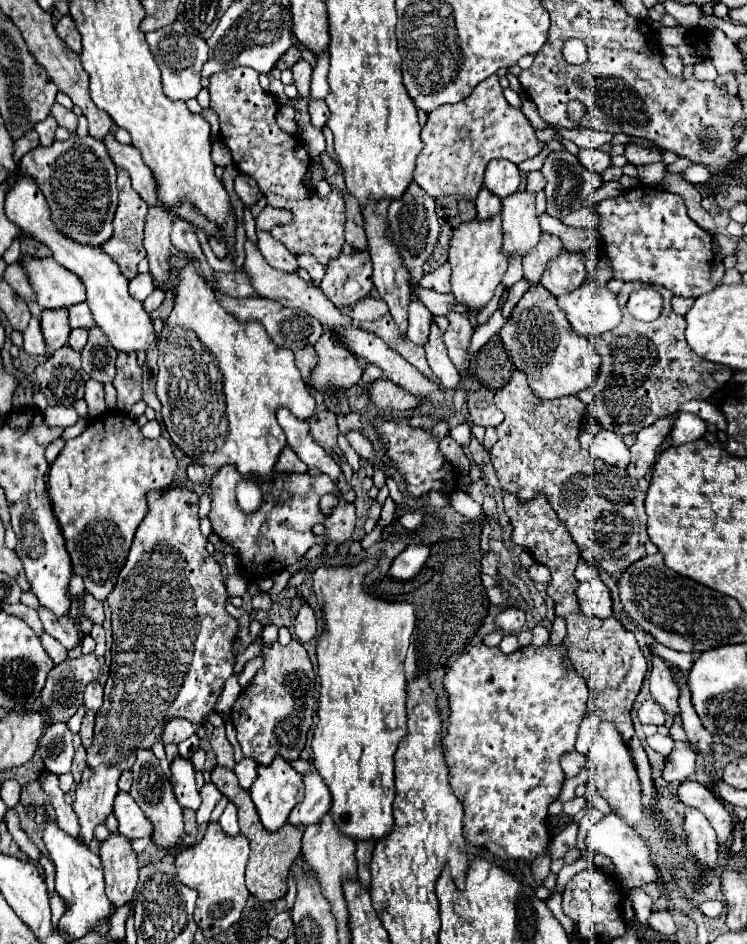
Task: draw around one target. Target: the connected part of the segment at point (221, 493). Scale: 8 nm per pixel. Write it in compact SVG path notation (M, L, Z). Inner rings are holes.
M220 467L210 479L210 491L212 491L212 509L210 509L210 523L212 531L228 545L232 545L238 553L238 559L244 567L244 571L250 575L248 581L262 579L264 575L278 573L286 567L292 567L298 559L306 555L306 551L316 545L316 543L332 543L336 541L338 545L352 539L354 533L354 523L356 523L356 513L354 505L348 503L338 485L328 479L328 475L318 475L310 477L308 473L296 475L296 473L272 473L272 483L262 483L262 493L264 493L264 505L256 513L244 513L238 509L236 503L236 479L240 479L240 473L236 467ZM332 493L340 501L336 509L332 511L330 517L324 517L320 513L320 497ZM320 523L326 527L324 535L314 535L310 529Z

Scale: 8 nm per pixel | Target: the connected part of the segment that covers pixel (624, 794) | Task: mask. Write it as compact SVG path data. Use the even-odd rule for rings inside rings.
M600 723L598 733L594 735L588 751L588 771L590 771L590 783L598 789L598 793L614 807L614 811L628 825L636 827L638 821L642 819L642 787L636 775L636 765L628 749L628 743L612 723Z

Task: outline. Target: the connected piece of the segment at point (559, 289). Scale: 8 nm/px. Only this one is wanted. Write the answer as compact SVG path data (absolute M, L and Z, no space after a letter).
M560 251L556 259L548 261L548 267L540 279L540 283L552 293L552 295L564 295L586 279L586 267L582 253L570 253Z

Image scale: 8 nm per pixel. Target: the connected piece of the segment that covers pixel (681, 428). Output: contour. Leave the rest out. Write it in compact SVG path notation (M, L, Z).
M680 413L674 427L672 427L672 439L676 445L698 441L706 431L706 423L694 415L694 413Z

